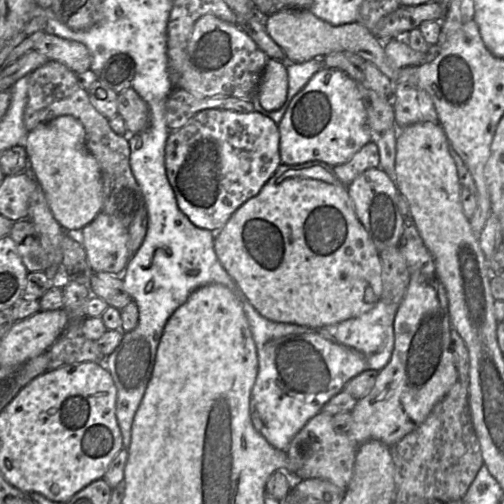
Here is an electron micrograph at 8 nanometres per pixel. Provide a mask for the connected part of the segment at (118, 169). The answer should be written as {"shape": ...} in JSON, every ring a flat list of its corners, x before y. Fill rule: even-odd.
{"shape":[[48,61,29,74,28,100,24,110,24,125,29,132,57,117,70,115,83,125,86,133,86,146,98,162,102,178,102,211,118,218,128,228,138,210,145,206,144,196,130,167,130,145,128,136,116,134,109,125,109,119,99,113,90,103,87,90,82,88,77,80,77,74,57,61]]}

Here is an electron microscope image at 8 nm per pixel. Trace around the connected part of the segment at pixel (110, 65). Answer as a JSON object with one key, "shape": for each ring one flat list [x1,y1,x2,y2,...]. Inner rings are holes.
{"shape":[[123,53,112,56,97,73,98,79,117,94,131,87,134,74,134,60]]}

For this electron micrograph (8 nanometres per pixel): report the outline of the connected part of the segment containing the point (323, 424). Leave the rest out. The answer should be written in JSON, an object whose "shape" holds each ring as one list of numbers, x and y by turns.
{"shape":[[320,411,294,436,287,454,303,479,323,479,346,490,352,479,358,447,347,434,338,434,333,427,332,415]]}

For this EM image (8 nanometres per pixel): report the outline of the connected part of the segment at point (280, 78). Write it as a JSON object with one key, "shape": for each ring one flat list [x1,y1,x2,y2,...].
{"shape":[[269,59,257,89,261,106,267,111,278,110,285,102,288,89,287,62]]}

